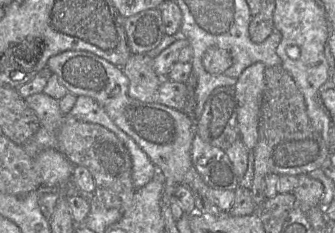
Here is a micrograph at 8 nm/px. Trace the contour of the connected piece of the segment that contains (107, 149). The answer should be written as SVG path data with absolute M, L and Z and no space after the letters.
M44 92L25 98L25 102L38 117L41 127L55 130L58 150L75 166L89 170L95 181L93 195L96 203L106 209L128 208L137 189L132 180L132 159L124 143L102 125L66 119L59 108L59 101Z

